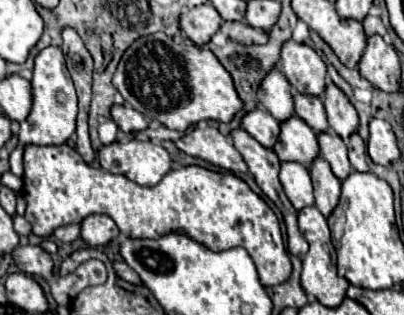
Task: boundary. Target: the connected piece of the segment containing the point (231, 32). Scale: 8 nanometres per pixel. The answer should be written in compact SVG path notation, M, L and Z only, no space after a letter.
M224 22L220 28L228 38L238 44L266 44L268 34L264 30L254 30L246 22Z

